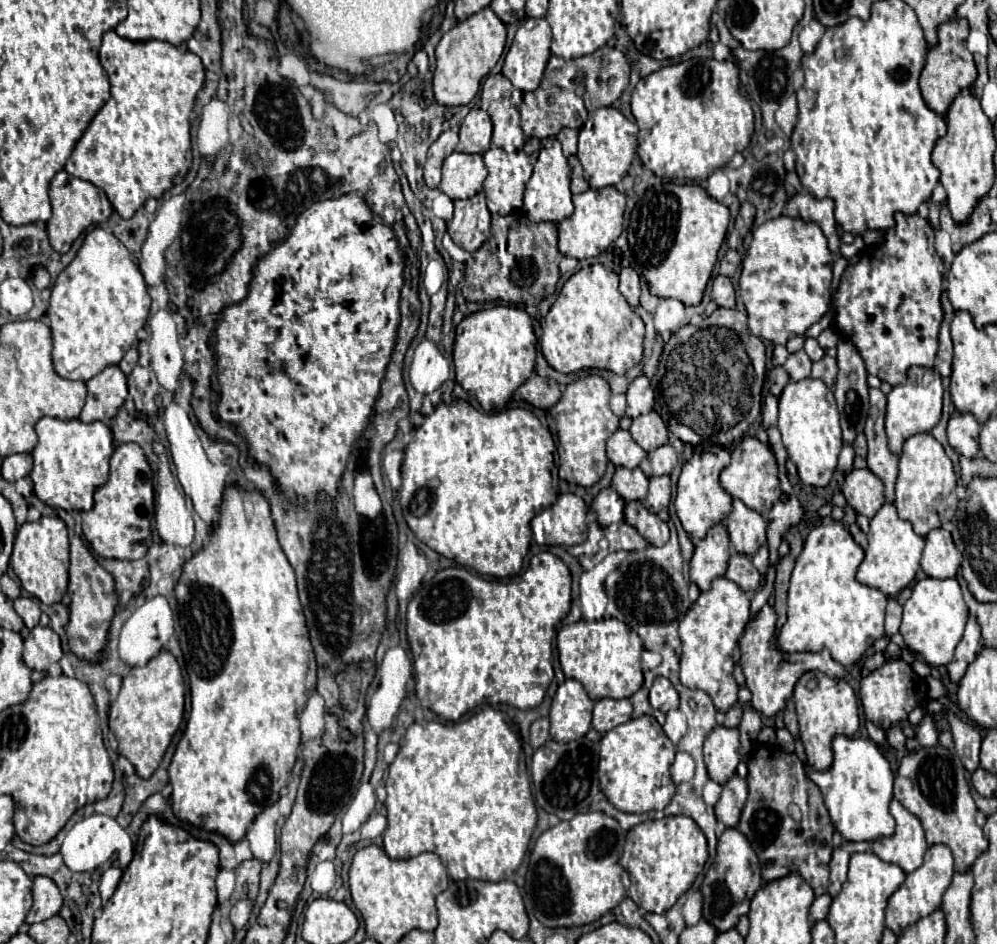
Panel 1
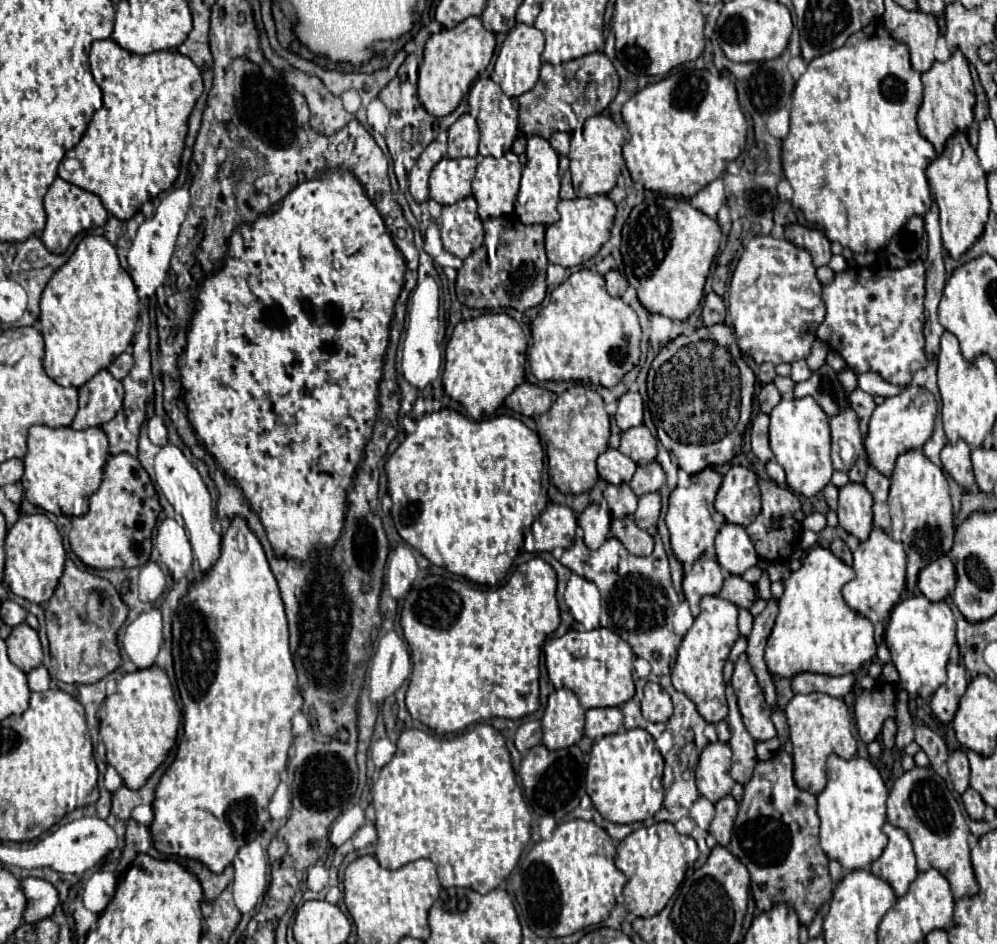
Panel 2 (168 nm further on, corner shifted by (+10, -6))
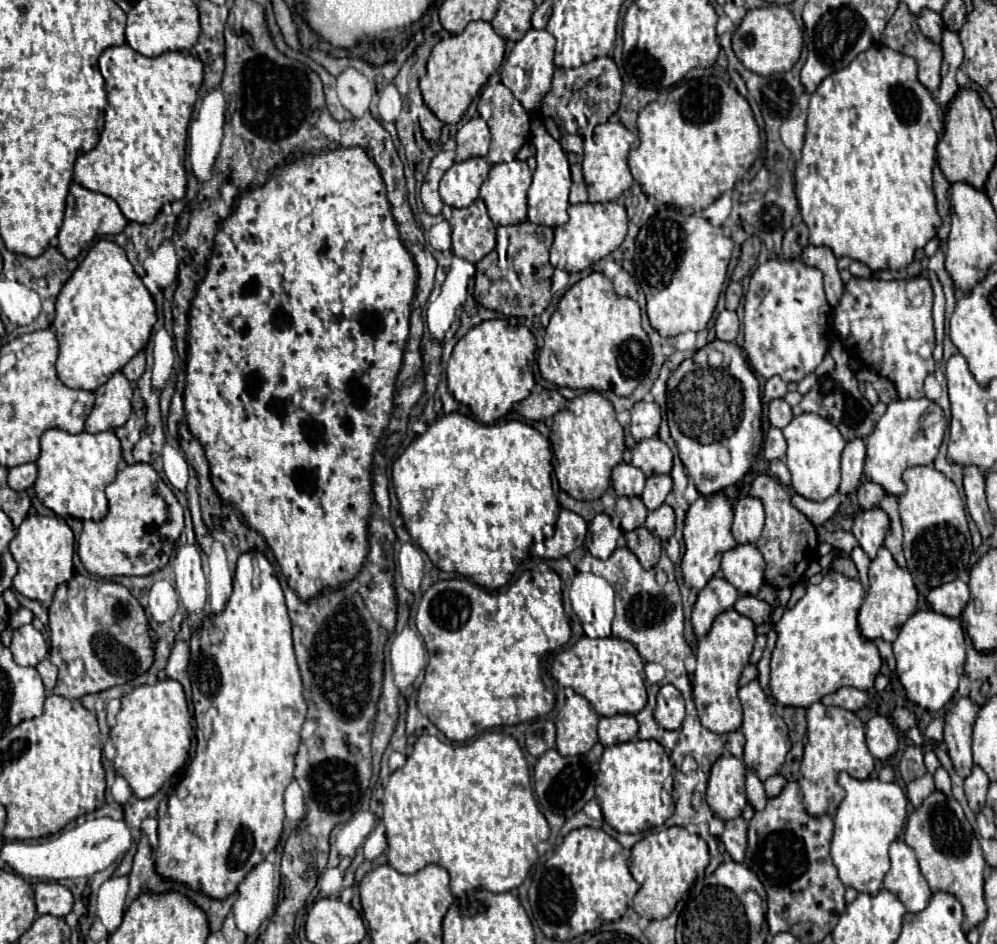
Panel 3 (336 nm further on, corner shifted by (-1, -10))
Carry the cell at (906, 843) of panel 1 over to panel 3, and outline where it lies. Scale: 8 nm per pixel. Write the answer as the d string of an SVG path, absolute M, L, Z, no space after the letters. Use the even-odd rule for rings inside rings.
M900 839L890 845L890 869L884 877L884 889L894 893L910 913L924 911L932 897L914 851Z

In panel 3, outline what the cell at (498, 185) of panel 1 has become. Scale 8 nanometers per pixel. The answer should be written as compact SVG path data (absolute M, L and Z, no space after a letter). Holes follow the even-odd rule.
M526 161L492 165L480 197L488 207L494 225L518 225L526 221L526 191L532 183L532 171Z

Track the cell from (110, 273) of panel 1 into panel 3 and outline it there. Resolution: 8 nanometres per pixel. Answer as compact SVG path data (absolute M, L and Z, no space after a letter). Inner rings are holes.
M100 239L64 283L56 299L56 319L52 327L60 343L56 361L58 379L70 389L98 389L112 373L120 371L144 349L154 323L154 299L130 267L124 249L114 241Z

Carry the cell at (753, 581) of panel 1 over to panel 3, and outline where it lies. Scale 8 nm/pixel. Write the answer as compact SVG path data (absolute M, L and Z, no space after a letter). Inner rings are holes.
M742 595L742 597L736 601L734 609L736 609L740 615L744 615L744 617L752 619L756 625L770 623L772 607L770 607L766 601L760 601L758 597L752 597L752 595Z

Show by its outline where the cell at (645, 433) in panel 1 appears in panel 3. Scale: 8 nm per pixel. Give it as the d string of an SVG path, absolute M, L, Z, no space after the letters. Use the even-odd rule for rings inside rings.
M660 437L638 441L632 449L632 465L642 469L646 477L668 473L672 469L672 451Z

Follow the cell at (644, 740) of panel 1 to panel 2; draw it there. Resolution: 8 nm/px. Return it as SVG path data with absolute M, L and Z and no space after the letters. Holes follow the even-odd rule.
M627 729L623 733L605 735L591 747L587 769L587 795L595 809L613 823L637 823L653 817L661 805L665 791L661 787L663 757L653 737L645 729Z

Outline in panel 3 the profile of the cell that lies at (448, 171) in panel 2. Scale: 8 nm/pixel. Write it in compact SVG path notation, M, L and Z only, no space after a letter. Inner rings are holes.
M472 157L454 163L440 181L440 197L450 207L468 207L480 193L480 185L488 177L490 165L484 157Z

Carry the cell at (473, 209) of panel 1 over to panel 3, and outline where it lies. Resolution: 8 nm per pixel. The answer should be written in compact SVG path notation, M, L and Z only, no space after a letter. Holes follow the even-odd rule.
M478 197L466 209L454 209L452 219L452 251L470 263L478 263L496 247L496 227L486 213L484 201Z

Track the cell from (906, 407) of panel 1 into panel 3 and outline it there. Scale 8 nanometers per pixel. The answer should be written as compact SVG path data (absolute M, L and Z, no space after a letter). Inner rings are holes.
M906 399L888 405L886 413L876 423L874 433L866 441L866 467L864 477L880 485L888 495L900 497L906 491L902 473L908 467L932 465L938 455L946 431L946 417L942 409L930 399Z

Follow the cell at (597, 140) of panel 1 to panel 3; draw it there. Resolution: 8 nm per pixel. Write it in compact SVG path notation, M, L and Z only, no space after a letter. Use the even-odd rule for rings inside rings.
M608 121L594 129L592 145L584 149L584 181L586 181L590 203L608 203L616 201L624 191L628 191L634 183L632 173L628 169L628 153L640 144L638 135L630 133L622 123Z

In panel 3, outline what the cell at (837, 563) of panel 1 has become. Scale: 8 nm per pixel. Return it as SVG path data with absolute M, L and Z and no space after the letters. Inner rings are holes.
M828 571L822 583L808 585L806 595L774 623L778 639L770 661L770 693L780 707L808 709L838 687L868 691L874 685L882 659L878 647L858 633L856 623L864 595L860 581Z

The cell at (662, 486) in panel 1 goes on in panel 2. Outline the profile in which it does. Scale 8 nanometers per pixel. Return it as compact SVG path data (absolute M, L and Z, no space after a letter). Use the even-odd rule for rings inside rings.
M655 491L655 493L641 495L639 497L639 507L635 511L635 523L641 529L649 529L649 527L657 525L659 513L661 513L661 497L659 497L659 493Z

